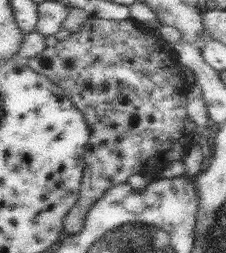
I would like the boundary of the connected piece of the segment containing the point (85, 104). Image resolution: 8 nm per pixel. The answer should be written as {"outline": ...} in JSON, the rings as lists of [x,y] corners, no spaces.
{"outline":[[[93,16],[85,23],[84,30],[73,33],[65,41],[33,58],[25,59],[27,66],[49,76],[67,90],[75,104],[86,114],[93,129],[86,153],[83,194],[67,215],[67,232],[71,235],[79,234],[85,229],[89,212],[111,187],[129,182],[133,174],[141,174],[143,170],[165,170],[173,162],[184,161],[195,144],[197,126],[187,110],[192,86],[181,76],[179,67],[182,64],[169,52],[167,43],[146,25],[134,18],[109,20]]]}

